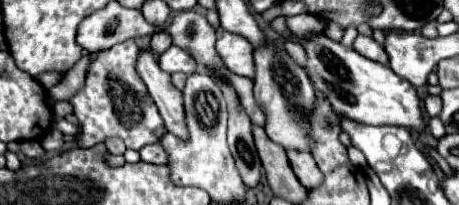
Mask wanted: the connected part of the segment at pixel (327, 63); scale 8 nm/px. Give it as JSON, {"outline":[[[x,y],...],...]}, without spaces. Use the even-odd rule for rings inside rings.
{"outline":[[[315,36],[305,44],[307,50],[307,72],[317,90],[325,90],[331,106],[361,122],[371,126],[403,126],[409,130],[421,132],[425,128],[423,110],[413,84],[397,78],[389,66],[373,62],[351,48],[345,48],[341,42],[335,42],[327,36]]]}

